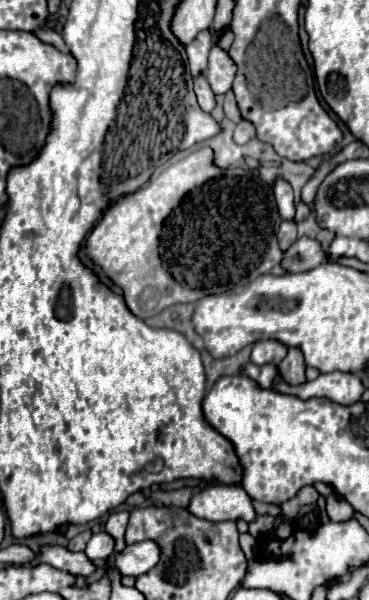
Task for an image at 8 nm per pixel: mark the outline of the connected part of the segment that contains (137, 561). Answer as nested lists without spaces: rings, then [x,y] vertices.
[[[140,541],[134,545],[126,545],[122,553],[114,553],[108,559],[108,565],[118,567],[122,575],[144,575],[160,561],[160,547],[156,541]]]

